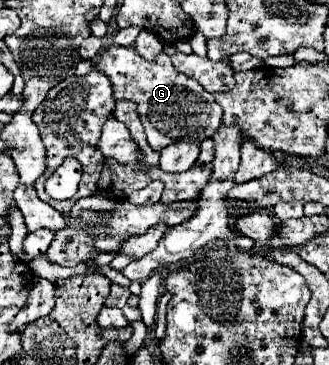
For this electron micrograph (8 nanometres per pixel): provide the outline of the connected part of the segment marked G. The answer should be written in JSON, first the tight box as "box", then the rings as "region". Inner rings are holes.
{"box":[93,45,223,151],"region":[[[109,45],[99,55],[99,63],[95,63],[93,69],[109,77],[115,99],[135,101],[147,143],[153,151],[161,151],[163,147],[177,141],[201,143],[203,139],[211,137],[221,125],[223,111],[215,103],[213,95],[207,93],[195,79],[179,73],[165,51],[161,51],[155,61],[147,61],[137,55],[133,47]]]}

